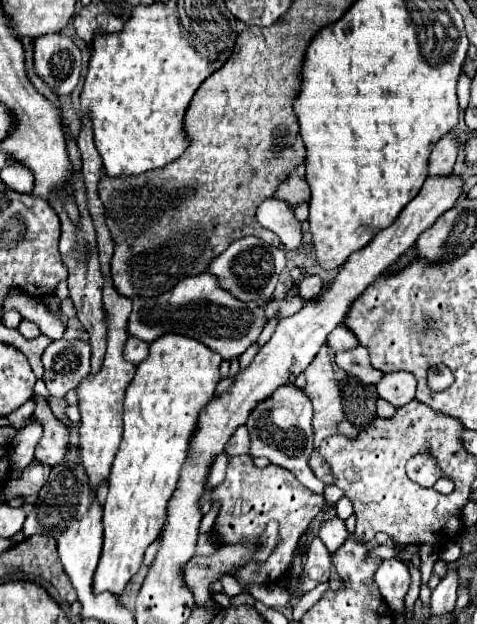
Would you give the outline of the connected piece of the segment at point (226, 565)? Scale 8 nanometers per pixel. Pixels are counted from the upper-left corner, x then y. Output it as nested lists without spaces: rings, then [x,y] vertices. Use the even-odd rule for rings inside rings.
[[[271,521],[267,523],[269,527],[265,527],[263,531],[263,539],[259,539],[259,543],[235,543],[235,545],[221,545],[217,547],[211,555],[207,557],[199,557],[195,555],[187,567],[185,567],[185,581],[189,585],[189,589],[195,595],[195,603],[205,606],[217,605],[214,599],[209,597],[209,587],[219,581],[223,575],[235,575],[235,567],[243,567],[243,563],[247,563],[247,559],[257,559],[259,561],[267,561],[267,555],[271,555],[271,551],[275,549],[275,543],[279,543],[279,523]]]

